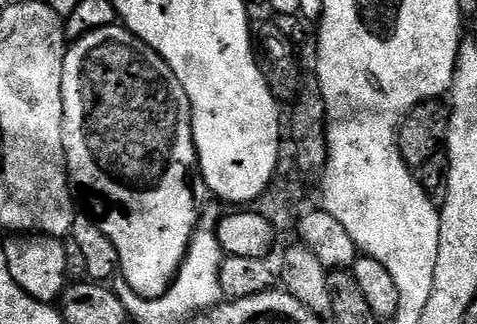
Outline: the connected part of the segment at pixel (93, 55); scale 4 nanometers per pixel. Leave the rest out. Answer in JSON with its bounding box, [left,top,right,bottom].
[62,25,202,298]

